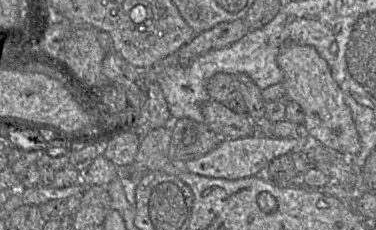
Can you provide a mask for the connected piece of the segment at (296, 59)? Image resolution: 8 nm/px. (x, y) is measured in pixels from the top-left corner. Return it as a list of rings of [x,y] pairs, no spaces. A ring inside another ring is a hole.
[[[285,42],[276,60],[283,72],[287,98],[297,102],[304,110],[307,134],[328,148],[354,157],[360,150],[359,135],[350,108],[345,103],[343,93],[333,79],[327,62],[313,46],[294,42]]]

